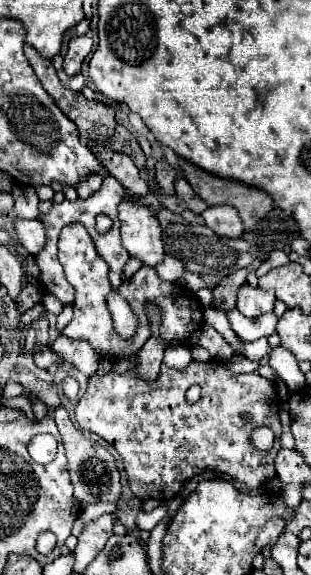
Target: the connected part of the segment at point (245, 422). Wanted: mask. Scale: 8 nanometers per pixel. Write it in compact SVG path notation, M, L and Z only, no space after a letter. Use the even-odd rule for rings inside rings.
M193 361L185 371L161 365L157 381L133 377L133 371L123 375L95 373L75 407L75 417L81 429L97 433L123 457L129 487L141 501L172 499L191 477L205 469L229 475L247 485L249 491L277 475L275 457L281 449L277 389L257 371L237 375L219 361ZM193 383L201 387L201 399L189 405L185 391ZM261 425L275 433L275 445L269 453L257 453L249 443L249 435Z

